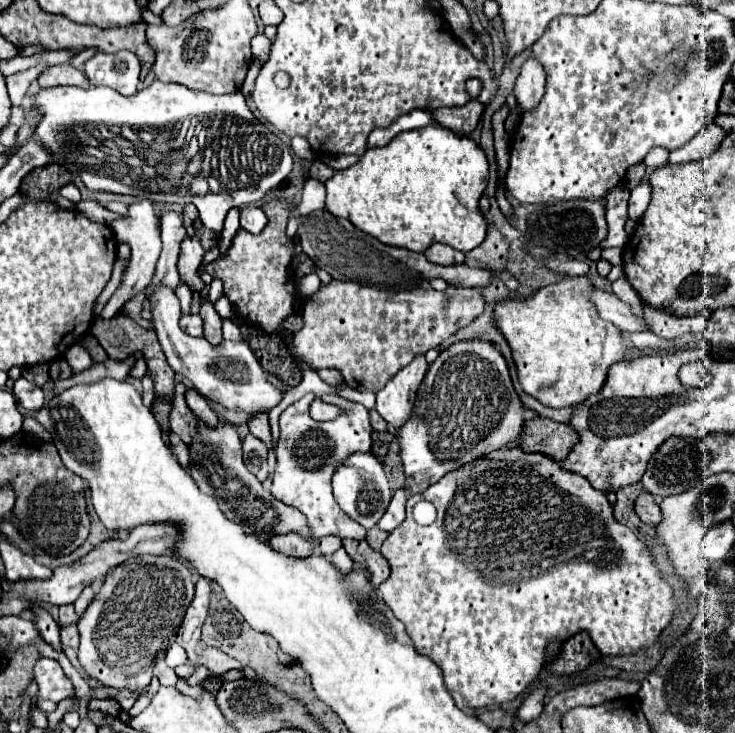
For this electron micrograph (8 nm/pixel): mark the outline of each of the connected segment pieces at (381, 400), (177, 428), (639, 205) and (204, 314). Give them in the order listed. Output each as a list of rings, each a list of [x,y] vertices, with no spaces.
[[[417,354],[407,366],[403,366],[379,392],[377,392],[377,412],[395,430],[409,418],[417,386],[425,376],[427,360]]]
[[[177,382],[175,386],[175,398],[173,398],[173,414],[171,414],[171,432],[177,434],[187,446],[193,442],[193,436],[197,434],[197,418],[195,414],[187,408],[185,404],[185,384],[183,382]]]
[[[641,182],[637,188],[631,190],[631,198],[629,198],[629,218],[631,220],[639,220],[645,212],[645,208],[649,206],[651,200],[651,186],[649,182]]]
[[[205,284],[205,288],[199,292],[201,294],[201,312],[199,312],[199,316],[203,318],[203,322],[205,322],[205,338],[211,342],[211,344],[219,344],[223,338],[221,338],[221,318],[219,318],[219,314],[217,314],[217,310],[215,310],[215,306],[213,306],[213,302],[209,302],[209,300],[205,300],[207,298],[207,294],[209,294],[209,284]]]

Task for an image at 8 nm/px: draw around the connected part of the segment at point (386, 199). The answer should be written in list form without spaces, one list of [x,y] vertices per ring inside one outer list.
[[[425,126],[399,132],[389,144],[369,148],[361,160],[345,170],[337,170],[327,182],[327,210],[333,216],[347,218],[355,228],[389,244],[407,250],[425,252],[433,242],[445,242],[457,250],[469,252],[485,238],[487,222],[479,212],[479,198],[489,180],[485,152],[467,136],[459,136],[443,126]]]

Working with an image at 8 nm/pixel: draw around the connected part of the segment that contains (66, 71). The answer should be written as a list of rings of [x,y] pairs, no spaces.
[[[59,64],[59,66],[51,66],[47,68],[39,78],[37,78],[41,88],[55,88],[55,86],[79,86],[79,88],[87,88],[91,86],[91,82],[83,76],[81,70],[73,68],[71,64]]]

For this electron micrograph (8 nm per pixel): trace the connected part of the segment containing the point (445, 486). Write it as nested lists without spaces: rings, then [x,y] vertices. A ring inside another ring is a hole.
[[[507,446],[507,448],[501,448],[493,454],[489,454],[489,456],[477,458],[477,460],[449,472],[445,478],[431,484],[423,492],[411,494],[407,498],[407,518],[383,542],[381,554],[391,564],[391,576],[387,582],[383,582],[379,586],[379,590],[377,590],[379,598],[405,624],[405,632],[411,638],[415,650],[419,654],[431,658],[443,670],[445,688],[449,690],[449,694],[453,696],[455,704],[461,710],[485,708],[485,706],[515,700],[539,678],[539,672],[545,666],[545,656],[547,656],[549,644],[557,642],[557,640],[565,642],[571,636],[575,636],[577,632],[587,632],[603,656],[637,654],[657,642],[659,634],[671,624],[677,604],[679,604],[673,594],[673,588],[669,586],[669,582],[663,580],[657,564],[653,562],[651,550],[637,538],[637,534],[629,526],[617,522],[617,518],[613,514],[613,504],[607,500],[605,492],[591,488],[589,480],[561,468],[561,464],[551,460],[549,456],[545,456],[541,452],[529,454],[529,452],[521,450],[519,446]],[[419,500],[429,500],[437,508],[437,520],[431,526],[419,526],[413,520],[411,510]]]

